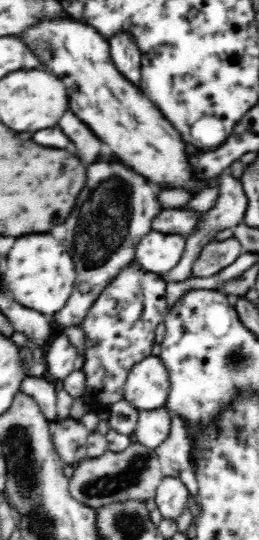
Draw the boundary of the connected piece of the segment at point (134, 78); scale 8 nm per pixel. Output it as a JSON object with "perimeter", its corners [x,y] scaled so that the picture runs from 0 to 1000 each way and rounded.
{"perimeter":[[[467,59],[417,76],[425,104],[459,137],[537,159],[544,148],[544,96],[506,61]]]}

